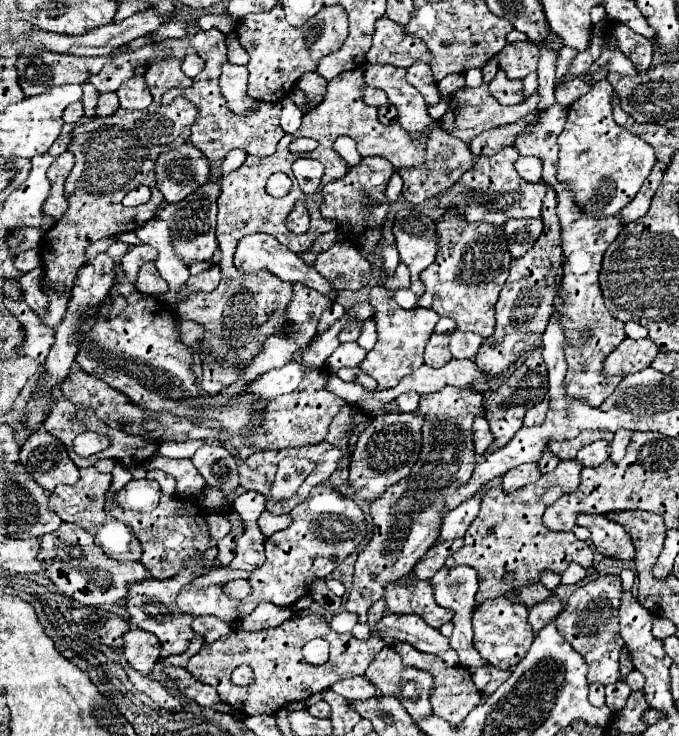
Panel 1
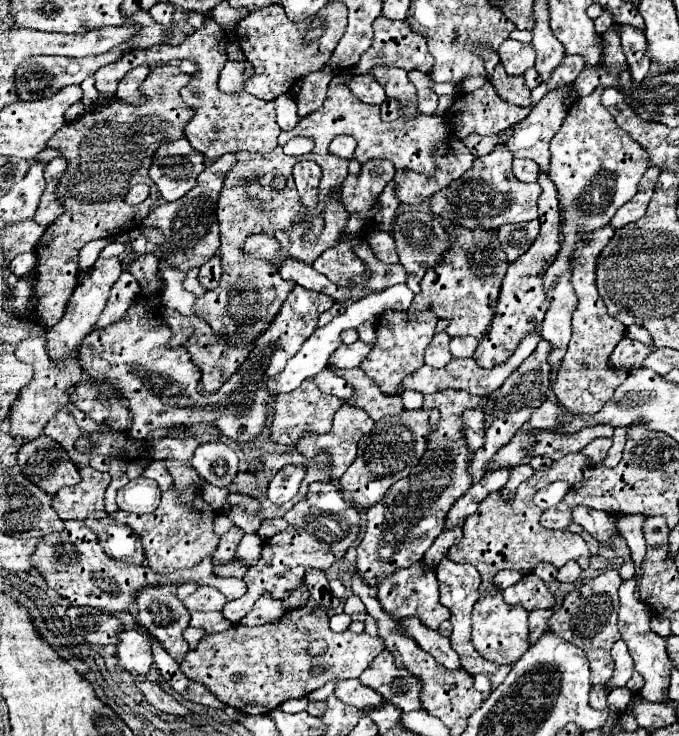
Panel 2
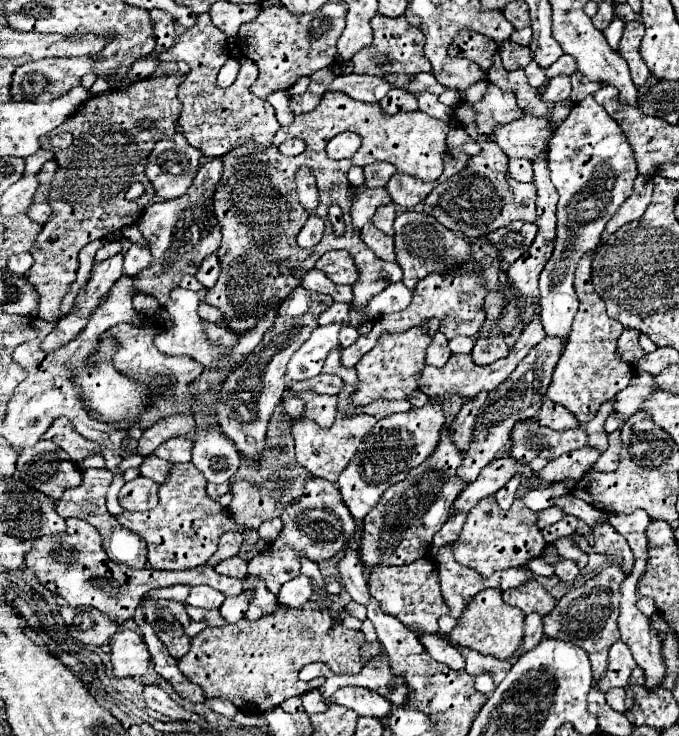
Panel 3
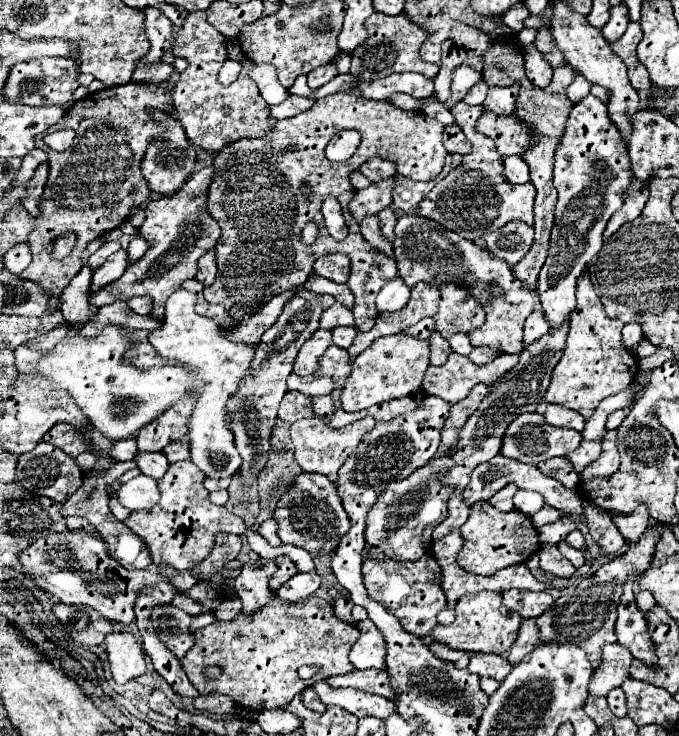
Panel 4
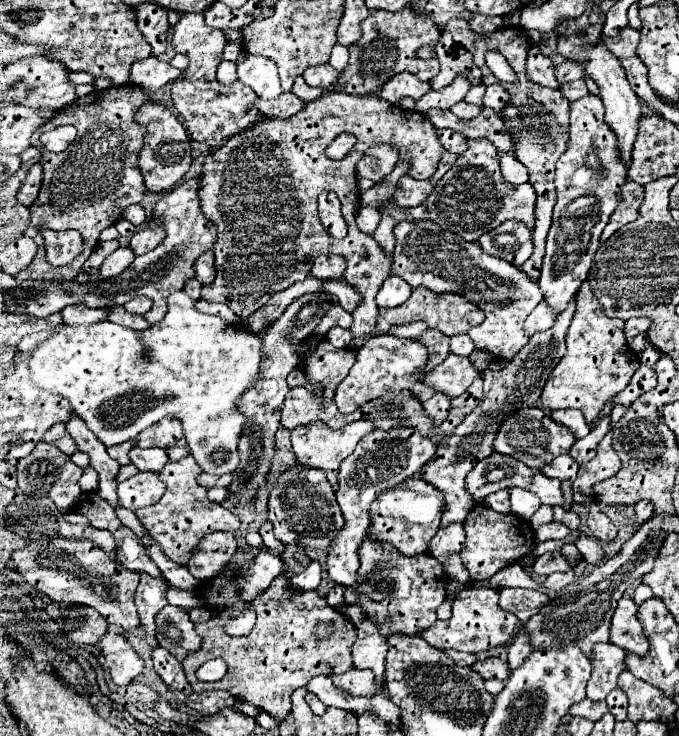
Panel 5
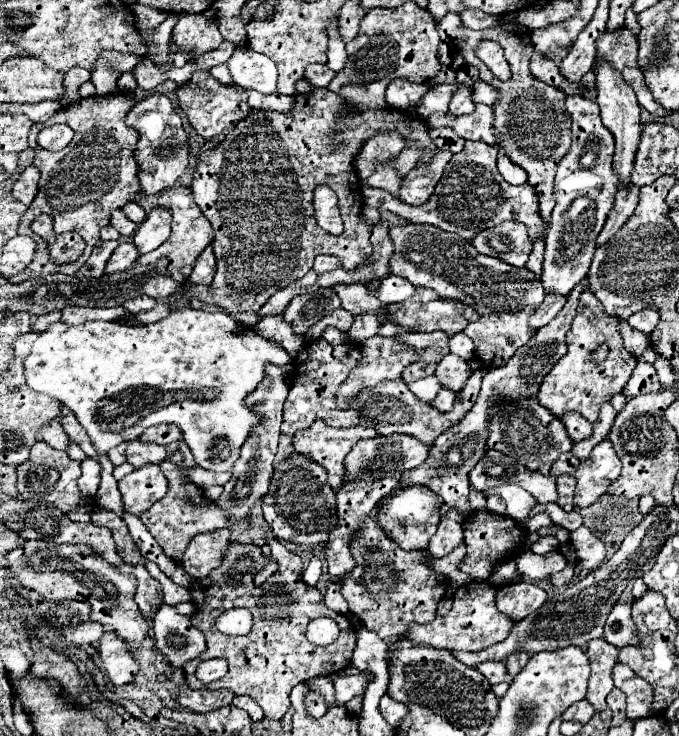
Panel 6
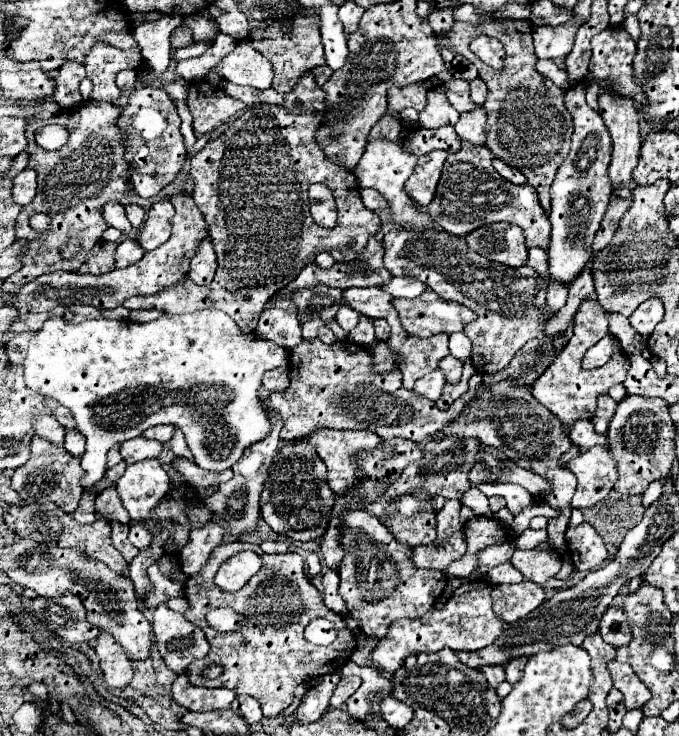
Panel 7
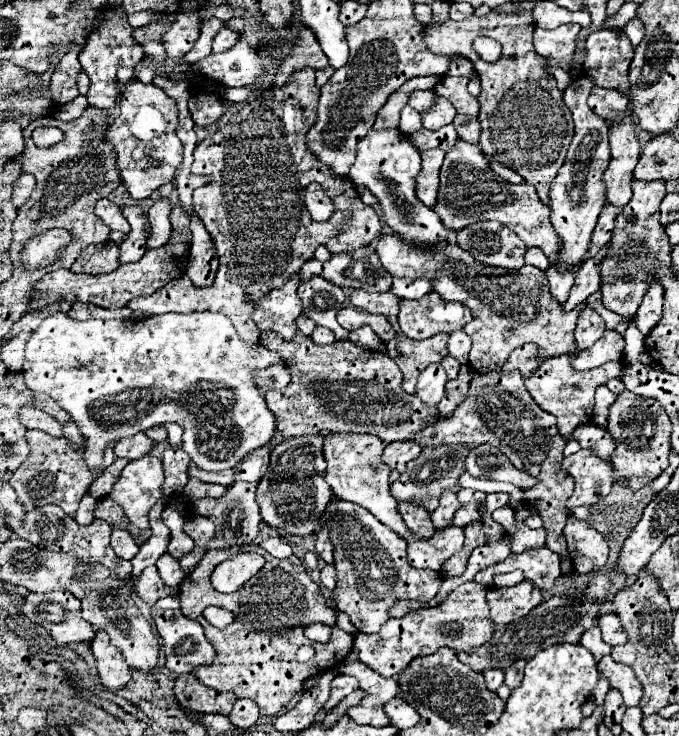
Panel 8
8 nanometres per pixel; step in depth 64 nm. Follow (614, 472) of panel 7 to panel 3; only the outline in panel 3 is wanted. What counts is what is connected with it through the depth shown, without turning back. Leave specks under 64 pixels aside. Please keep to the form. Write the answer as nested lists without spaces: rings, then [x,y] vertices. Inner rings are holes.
[[[614,430],[608,438],[610,438],[608,450],[594,464],[594,468],[600,470],[600,472],[612,472],[618,466],[618,454],[620,454],[620,446],[622,446],[622,442],[620,442],[620,430]]]

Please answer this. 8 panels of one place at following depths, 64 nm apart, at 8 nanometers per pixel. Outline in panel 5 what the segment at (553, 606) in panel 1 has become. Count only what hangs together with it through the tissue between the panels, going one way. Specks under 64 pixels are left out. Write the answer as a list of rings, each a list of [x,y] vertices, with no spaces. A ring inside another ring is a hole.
[[[520,626],[518,632],[516,632],[514,642],[508,646],[508,666],[510,666],[510,670],[518,668],[518,666],[526,660],[526,656],[528,656],[530,652],[532,652],[532,646],[530,646],[530,634],[524,632],[524,628]]]

